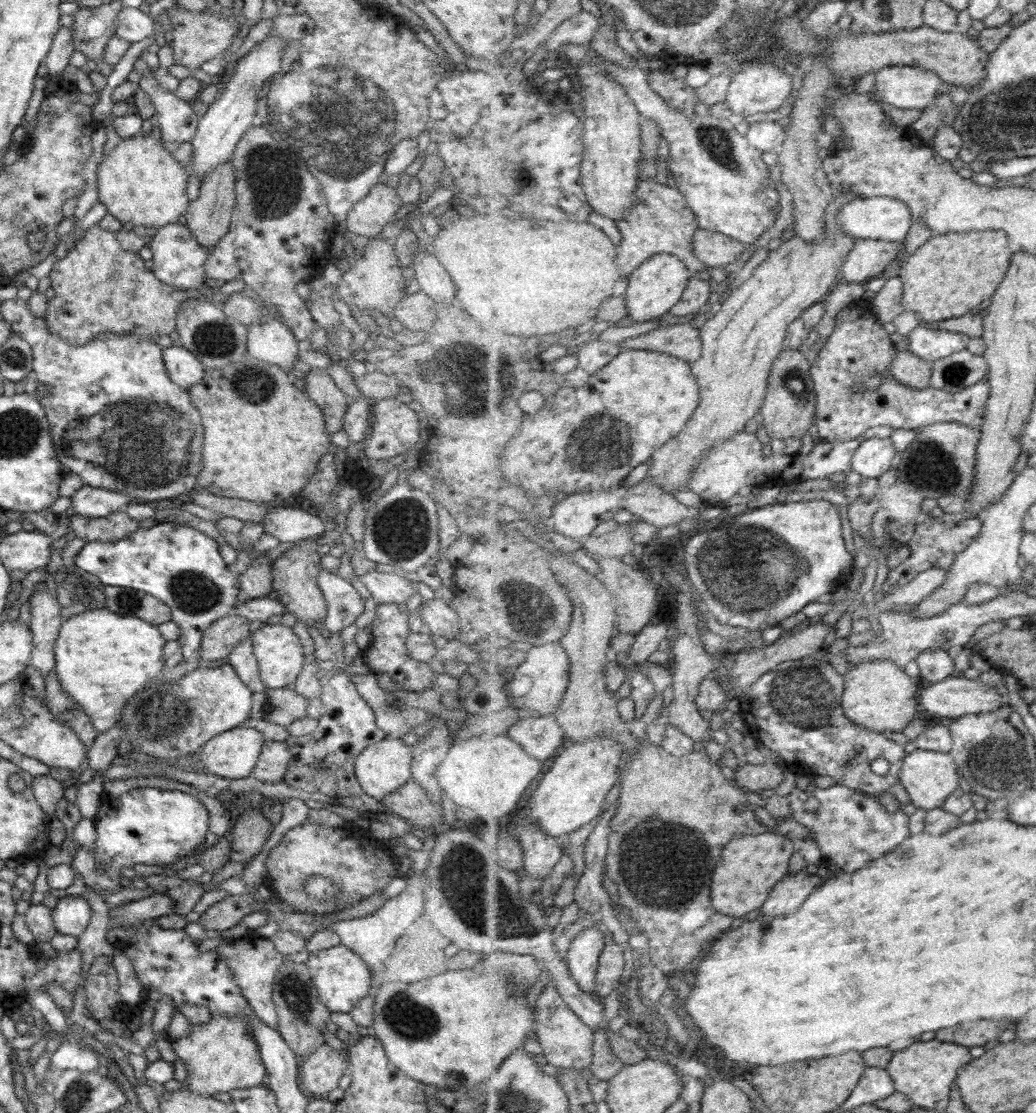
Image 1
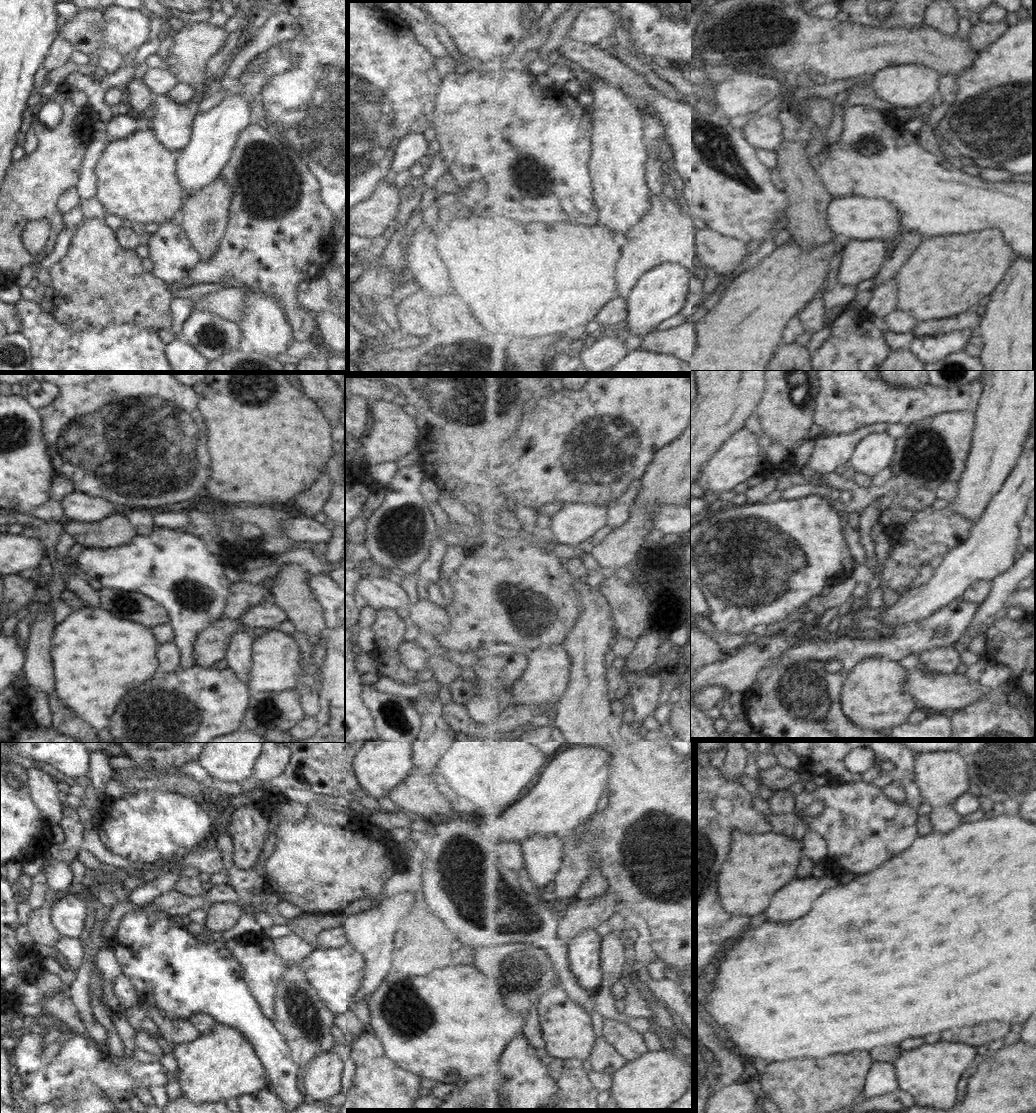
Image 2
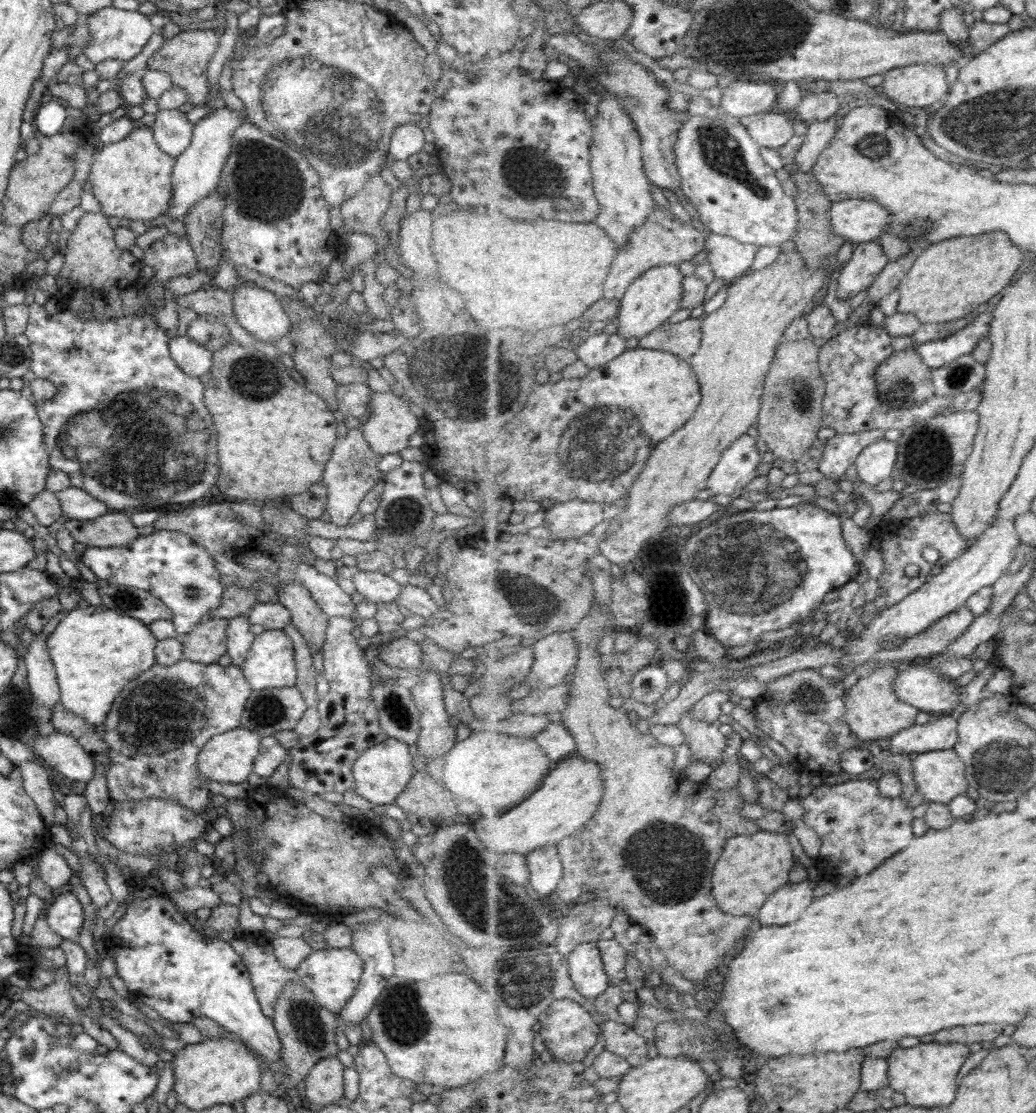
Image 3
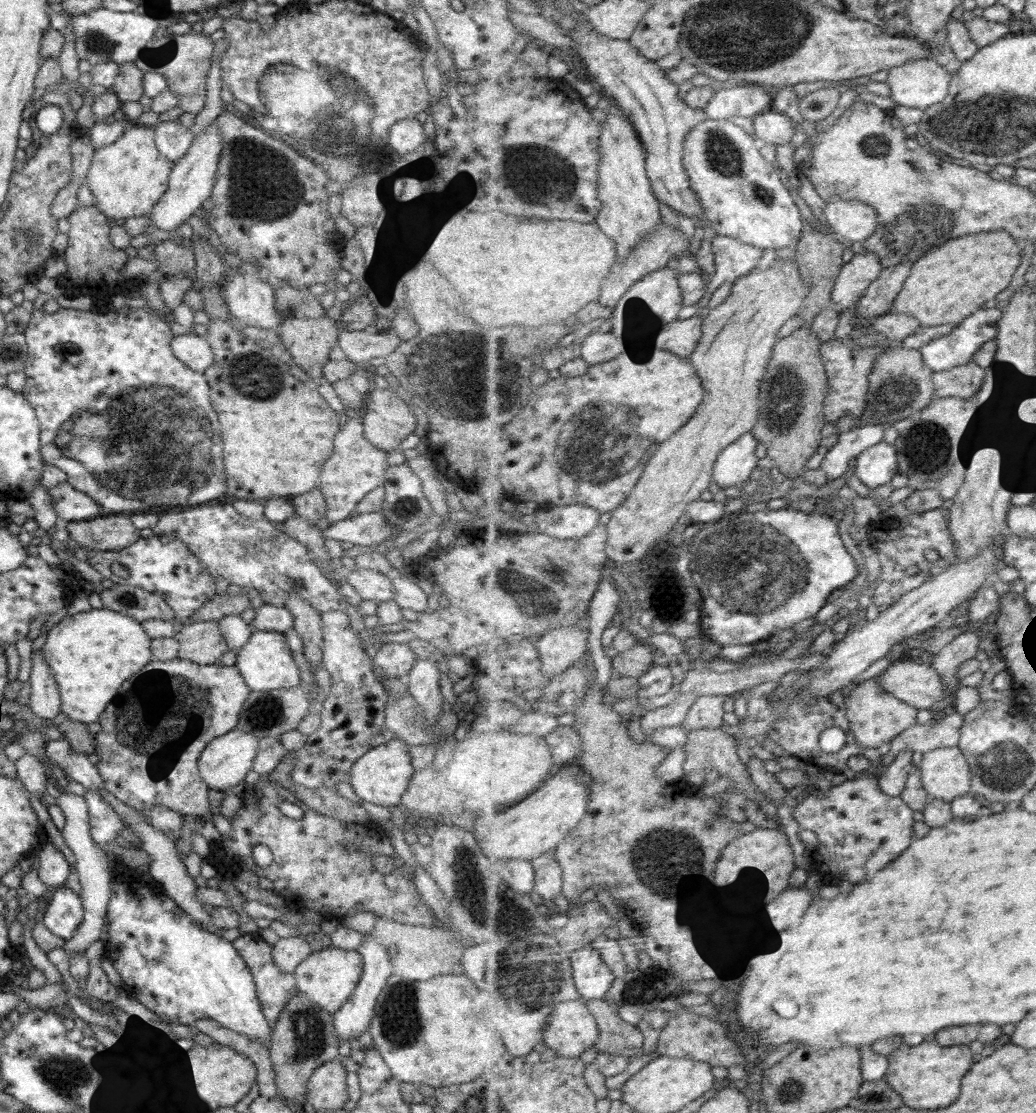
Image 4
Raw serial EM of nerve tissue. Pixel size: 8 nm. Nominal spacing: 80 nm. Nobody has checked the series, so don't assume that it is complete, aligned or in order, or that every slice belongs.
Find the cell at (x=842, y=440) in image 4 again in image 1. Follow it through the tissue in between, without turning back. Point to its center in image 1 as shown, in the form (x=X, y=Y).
(x=737, y=464)

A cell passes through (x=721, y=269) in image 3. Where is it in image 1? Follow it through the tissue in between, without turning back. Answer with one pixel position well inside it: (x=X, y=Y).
(x=717, y=250)

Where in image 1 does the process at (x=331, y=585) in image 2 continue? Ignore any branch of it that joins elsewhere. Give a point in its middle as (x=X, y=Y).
(x=344, y=605)

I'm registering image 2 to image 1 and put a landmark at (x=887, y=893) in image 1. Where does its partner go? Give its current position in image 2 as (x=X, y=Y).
(x=894, y=893)

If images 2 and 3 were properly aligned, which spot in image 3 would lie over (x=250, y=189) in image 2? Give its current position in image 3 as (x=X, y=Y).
(x=251, y=190)

